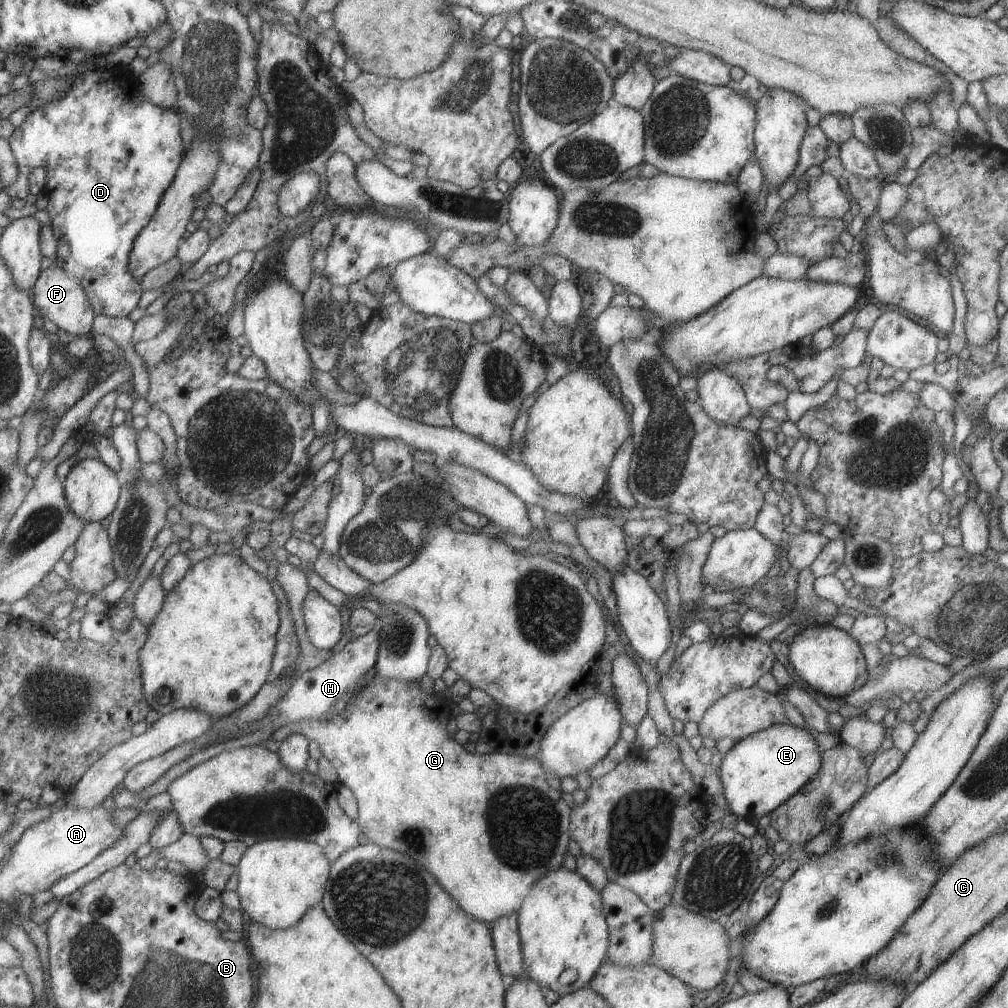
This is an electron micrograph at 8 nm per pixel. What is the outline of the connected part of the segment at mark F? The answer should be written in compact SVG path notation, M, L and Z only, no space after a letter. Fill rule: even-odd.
M51 265L42 270L31 290L32 303L35 311L43 318L51 320L58 328L62 328L67 334L84 335L92 328L94 312L91 309L88 298L83 288L75 277L71 277L61 267Z

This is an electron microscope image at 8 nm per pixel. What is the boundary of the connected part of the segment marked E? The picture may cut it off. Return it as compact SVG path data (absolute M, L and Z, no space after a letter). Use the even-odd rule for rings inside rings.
M790 723L771 725L769 728L750 734L749 737L735 741L734 745L722 756L717 769L723 788L723 798L729 812L755 823L763 814L771 812L787 798L793 796L795 791L817 772L821 764L820 751L807 730L794 727Z

